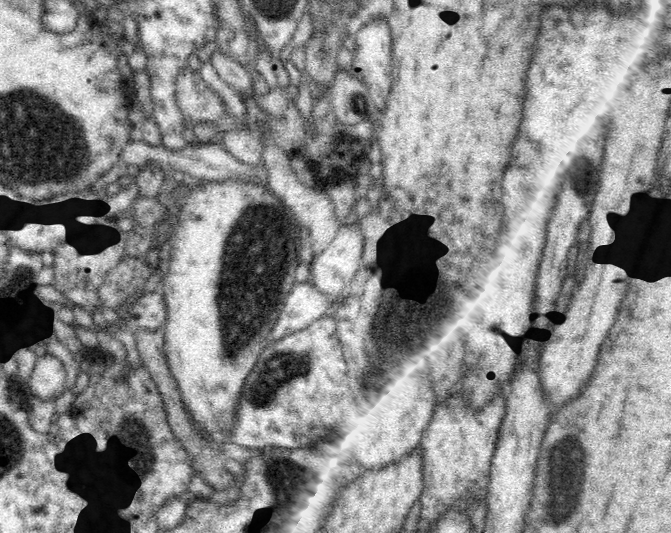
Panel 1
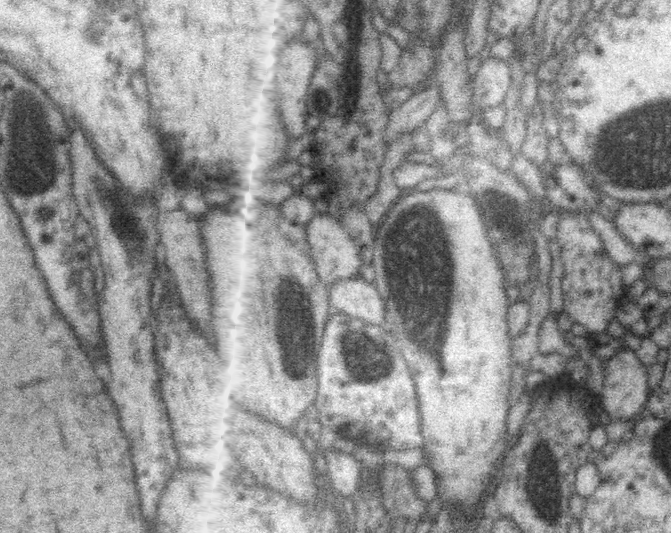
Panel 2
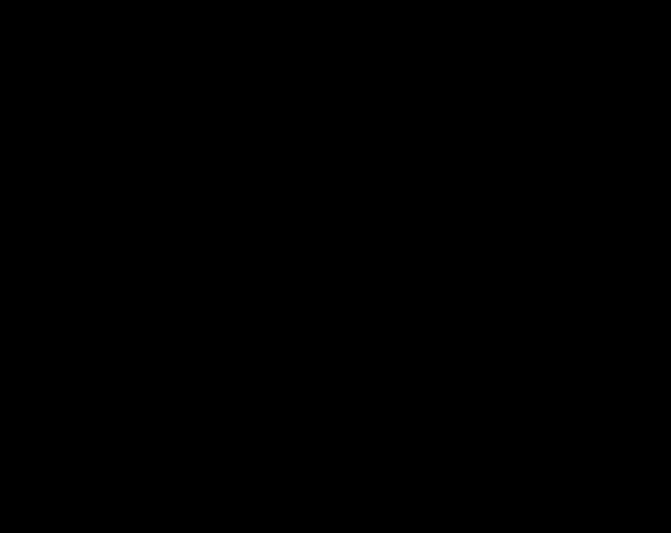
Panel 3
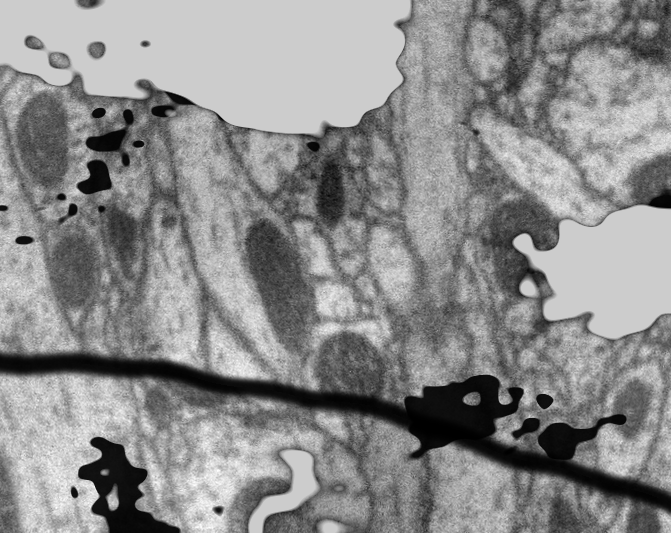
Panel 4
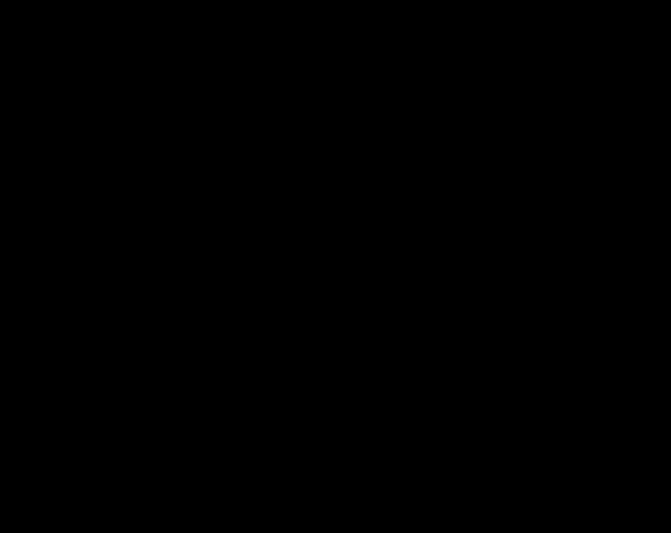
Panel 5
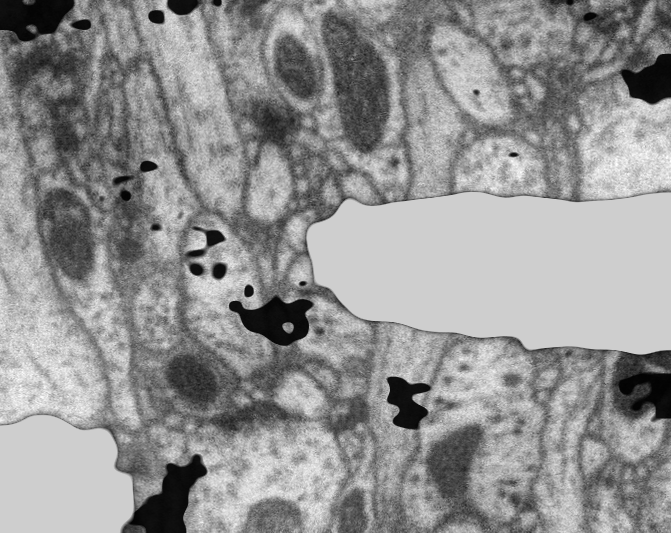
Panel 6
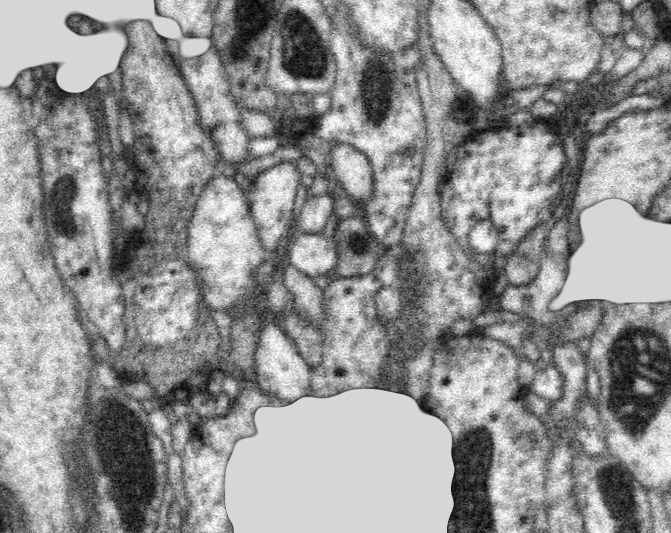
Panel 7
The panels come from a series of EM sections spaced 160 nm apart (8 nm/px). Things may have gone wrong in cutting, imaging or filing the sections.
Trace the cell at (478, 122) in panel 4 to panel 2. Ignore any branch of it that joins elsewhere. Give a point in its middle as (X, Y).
(566, 186)

